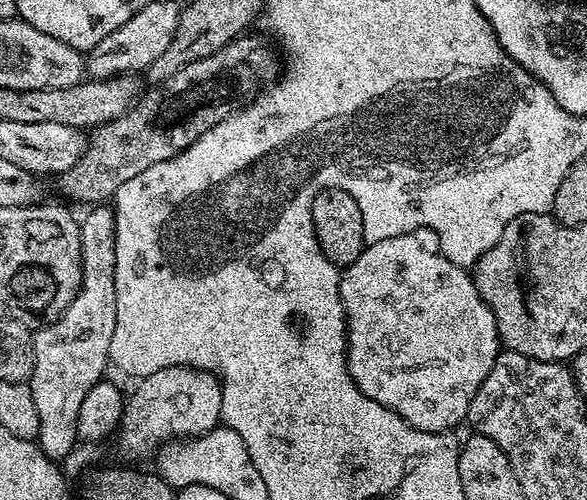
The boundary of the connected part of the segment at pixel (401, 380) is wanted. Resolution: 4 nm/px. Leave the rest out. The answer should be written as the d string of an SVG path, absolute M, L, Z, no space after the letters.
M419 228L406 234L398 234L394 238L382 238L382 242L374 242L365 247L364 253L343 269L340 278L340 297L344 303L344 314L348 322L348 370L358 390L366 394L374 402L386 406L394 414L398 414L410 426L423 432L447 432L467 421L470 402L474 394L478 394L478 386L486 382L486 374L494 366L502 351L500 335L496 329L496 315L486 306L486 302L478 294L476 284L465 269L460 268L440 251L438 234L429 228Z

